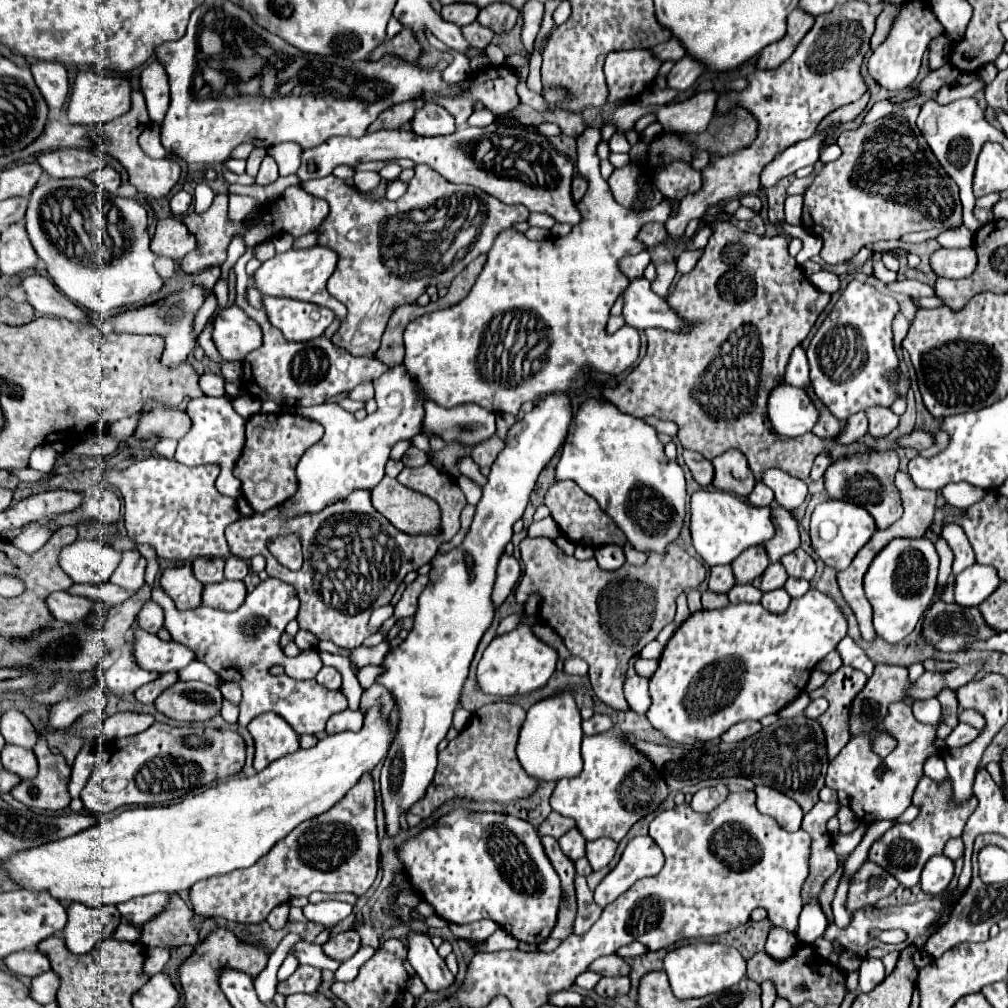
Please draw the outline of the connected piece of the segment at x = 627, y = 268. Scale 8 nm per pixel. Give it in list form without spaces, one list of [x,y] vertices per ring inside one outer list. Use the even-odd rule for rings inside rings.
[[[647,250],[639,252],[639,256],[623,256],[619,260],[619,268],[627,278],[637,278],[643,274],[645,266],[651,262],[651,256]]]

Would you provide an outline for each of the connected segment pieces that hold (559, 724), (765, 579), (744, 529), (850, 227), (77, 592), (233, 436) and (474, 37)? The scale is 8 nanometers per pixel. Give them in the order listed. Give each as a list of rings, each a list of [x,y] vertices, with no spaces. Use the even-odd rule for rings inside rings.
[[[563,692],[533,704],[527,712],[527,720],[521,728],[517,742],[517,756],[523,770],[539,782],[559,782],[581,774],[581,714],[571,694]]]
[[[775,562],[775,564],[767,566],[767,572],[763,572],[759,578],[753,580],[753,586],[757,586],[761,592],[771,592],[777,588],[783,588],[785,580],[787,580],[787,572],[785,572],[783,564]]]
[[[697,490],[691,496],[691,538],[697,554],[709,564],[731,564],[743,550],[759,546],[773,536],[775,528],[769,518],[769,508],[757,508],[739,496],[719,490]]]
[[[919,106],[897,108],[895,112],[879,118],[873,124],[861,126],[853,132],[843,132],[837,140],[843,150],[841,156],[835,162],[825,164],[813,184],[805,190],[801,224],[809,234],[817,234],[823,238],[821,258],[827,264],[841,264],[855,256],[863,246],[879,240],[897,240],[901,234],[933,228],[955,230],[963,224],[959,188],[949,178],[949,174],[943,172],[939,160],[921,136],[915,124],[917,116]]]
[[[111,582],[101,584],[101,586],[91,586],[91,584],[79,586],[79,584],[73,584],[67,592],[73,594],[73,596],[85,596],[85,598],[103,602],[103,604],[107,604],[107,606],[119,604],[119,602],[123,602],[123,600],[129,598],[129,594],[127,594],[123,588],[119,588],[119,586],[111,584]]]
[[[201,396],[195,400],[189,400],[185,406],[187,416],[191,418],[191,428],[185,438],[179,440],[175,460],[185,466],[197,466],[197,464],[217,464],[221,468],[220,475],[216,479],[215,487],[226,496],[237,499],[241,496],[241,482],[233,476],[233,464],[241,454],[241,448],[245,444],[245,418],[241,418],[231,402],[227,398],[211,398]]]
[[[479,22],[467,24],[465,28],[461,28],[461,32],[463,32],[465,40],[467,40],[471,46],[475,46],[475,48],[485,48],[485,46],[493,40],[493,36],[495,36],[493,30],[481,26]]]

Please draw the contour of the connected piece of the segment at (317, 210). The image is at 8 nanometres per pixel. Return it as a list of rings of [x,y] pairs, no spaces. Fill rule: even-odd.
[[[289,186],[277,200],[273,200],[273,204],[263,206],[259,224],[245,234],[245,244],[249,248],[249,246],[255,246],[255,244],[263,242],[265,238],[271,238],[271,230],[273,230],[273,236],[277,236],[281,232],[289,232],[291,236],[309,234],[309,232],[313,232],[325,220],[327,212],[329,212],[329,206],[327,206],[325,200],[307,194],[301,186]],[[271,220],[273,220],[273,228],[271,228]]]

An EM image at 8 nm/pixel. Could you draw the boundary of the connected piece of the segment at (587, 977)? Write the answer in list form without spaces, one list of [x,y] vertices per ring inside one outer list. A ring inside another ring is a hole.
[[[587,970],[587,972],[583,972],[581,976],[577,976],[577,980],[573,982],[575,986],[579,986],[579,988],[585,988],[585,990],[591,990],[597,982],[599,982],[599,974],[595,974],[595,972],[591,972],[591,970]]]

